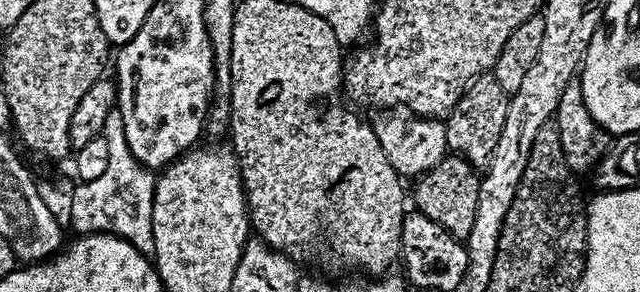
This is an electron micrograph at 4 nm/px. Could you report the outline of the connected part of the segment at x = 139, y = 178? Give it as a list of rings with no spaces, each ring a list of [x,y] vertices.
[[[114,110],[109,112],[107,122],[104,124],[104,130],[102,136],[107,144],[107,163],[106,169],[103,170],[102,177],[95,178],[93,182],[89,183],[78,183],[75,187],[73,200],[71,202],[71,218],[70,218],[70,229],[77,231],[78,235],[113,235],[127,241],[129,244],[133,245],[138,251],[144,254],[152,253],[154,246],[154,228],[151,226],[151,213],[154,209],[154,186],[156,184],[156,177],[150,169],[145,169],[138,163],[137,159],[131,154],[130,147],[127,146],[126,132],[123,130],[123,120],[121,113]]]

